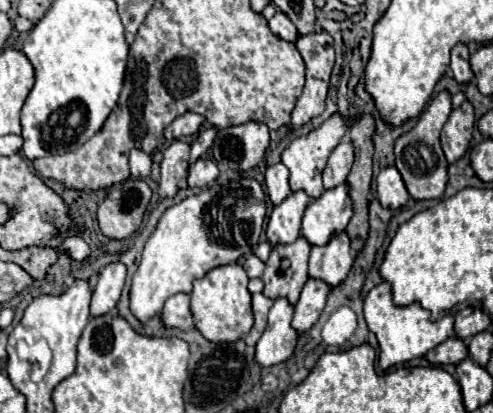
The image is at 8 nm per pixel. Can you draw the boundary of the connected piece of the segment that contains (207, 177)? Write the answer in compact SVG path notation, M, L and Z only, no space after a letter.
M198 159L192 167L190 167L190 175L188 175L188 185L190 187L206 187L210 185L216 177L220 175L216 163L212 159Z

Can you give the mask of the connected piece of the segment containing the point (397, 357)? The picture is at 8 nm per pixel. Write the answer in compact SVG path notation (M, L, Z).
M386 281L376 285L366 295L366 299L364 299L364 319L368 323L368 329L378 337L378 343L380 343L378 363L380 363L382 371L386 371L394 365L406 363L414 357L426 355L432 347L440 345L442 341L446 341L448 337L454 335L454 315L446 315L440 321L430 321L428 311L420 303L398 307L398 305L392 303L392 287Z

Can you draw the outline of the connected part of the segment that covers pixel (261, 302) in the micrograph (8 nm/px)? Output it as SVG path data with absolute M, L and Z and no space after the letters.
M254 293L252 295L252 311L254 311L254 327L250 329L250 333L244 337L246 345L254 345L260 335L264 333L264 327L266 327L266 317L268 317L268 311L272 307L272 299L268 299L266 295L262 293Z

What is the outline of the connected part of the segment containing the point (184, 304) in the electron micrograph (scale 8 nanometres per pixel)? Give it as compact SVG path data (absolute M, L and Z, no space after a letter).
M178 293L172 295L162 309L162 323L166 329L182 329L190 331L194 327L190 313L190 295Z

